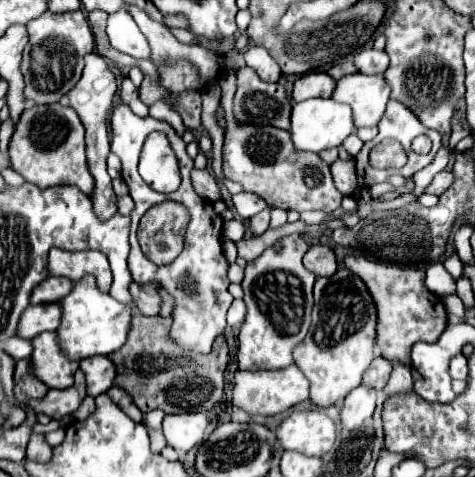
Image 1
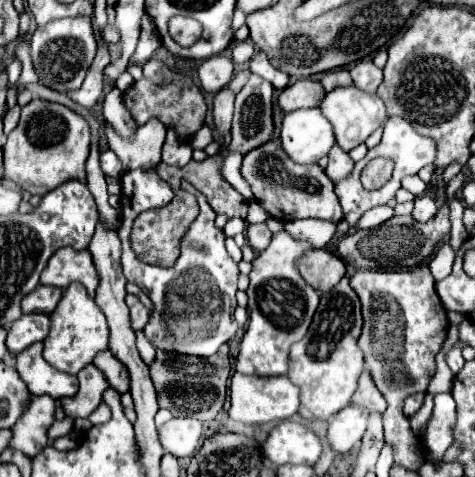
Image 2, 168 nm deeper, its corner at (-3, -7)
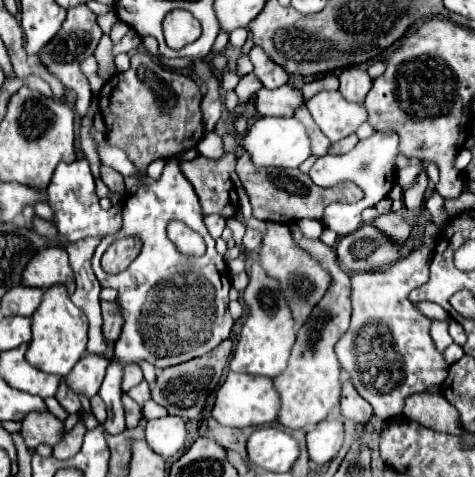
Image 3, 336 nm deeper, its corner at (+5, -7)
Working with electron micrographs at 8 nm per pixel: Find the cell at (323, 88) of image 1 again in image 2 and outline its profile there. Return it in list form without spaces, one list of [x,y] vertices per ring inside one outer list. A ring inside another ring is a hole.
[[[298,80],[286,86],[278,96],[278,106],[282,112],[294,112],[300,108],[316,108],[324,98],[324,88],[316,80]]]

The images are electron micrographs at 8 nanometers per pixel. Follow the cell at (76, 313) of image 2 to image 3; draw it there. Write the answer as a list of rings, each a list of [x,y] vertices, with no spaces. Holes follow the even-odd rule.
[[[56,284],[44,292],[42,304],[32,314],[32,340],[26,352],[26,360],[48,374],[66,376],[74,364],[84,356],[88,342],[88,318],[80,308],[76,308],[68,296],[66,286]]]

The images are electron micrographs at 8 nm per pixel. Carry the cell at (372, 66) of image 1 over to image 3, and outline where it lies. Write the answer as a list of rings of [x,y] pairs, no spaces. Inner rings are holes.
[[[350,66],[340,74],[340,92],[348,102],[364,102],[366,92],[372,88],[372,78],[360,66]]]

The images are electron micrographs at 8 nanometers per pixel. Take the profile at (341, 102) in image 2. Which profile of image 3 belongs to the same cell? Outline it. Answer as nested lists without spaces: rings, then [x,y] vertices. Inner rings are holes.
[[[324,90],[306,102],[314,122],[320,130],[330,138],[330,142],[338,142],[356,132],[360,124],[368,120],[368,112],[364,104],[352,104],[340,96],[338,90]]]

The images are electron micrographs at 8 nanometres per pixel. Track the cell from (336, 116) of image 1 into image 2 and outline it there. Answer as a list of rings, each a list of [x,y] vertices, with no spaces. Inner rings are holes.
[[[318,108],[296,110],[296,112],[284,114],[282,126],[280,126],[280,146],[296,164],[318,162],[322,156],[326,156],[330,152],[334,142],[336,142],[336,138],[332,136],[332,126],[328,124],[328,120],[324,120],[324,116]]]

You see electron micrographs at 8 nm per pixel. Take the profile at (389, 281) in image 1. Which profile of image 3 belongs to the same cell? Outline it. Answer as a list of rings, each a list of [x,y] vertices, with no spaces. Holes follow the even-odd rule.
[[[436,224],[426,226],[426,236],[424,236],[424,246],[422,250],[414,250],[406,258],[398,260],[394,266],[386,270],[374,270],[374,272],[358,272],[352,274],[352,324],[348,332],[344,334],[342,340],[336,344],[336,356],[340,360],[340,366],[350,372],[352,382],[356,390],[360,392],[362,398],[366,398],[372,408],[374,416],[380,420],[390,420],[394,416],[402,414],[404,408],[404,398],[414,394],[414,392],[424,392],[432,384],[442,384],[448,376],[448,364],[446,360],[438,354],[438,350],[432,344],[430,338],[430,324],[432,320],[424,316],[408,298],[408,294],[428,282],[428,268],[432,260],[432,250],[434,250],[434,238],[438,234]]]

